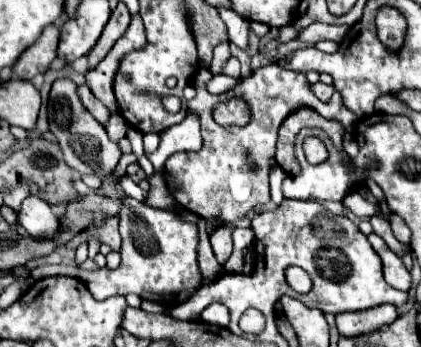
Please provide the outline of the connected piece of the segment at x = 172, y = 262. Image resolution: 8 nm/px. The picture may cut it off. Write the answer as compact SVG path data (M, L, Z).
M120 176L116 180L116 198L122 202L120 208L120 234L122 234L122 262L116 270L94 270L86 272L79 267L46 264L31 271L34 280L55 275L66 275L88 282L88 290L96 300L106 300L116 294L138 294L144 300L154 300L162 306L176 306L188 300L200 286L202 274L198 268L198 234L196 226L180 222L170 210L152 208L138 200L132 200L120 186Z

